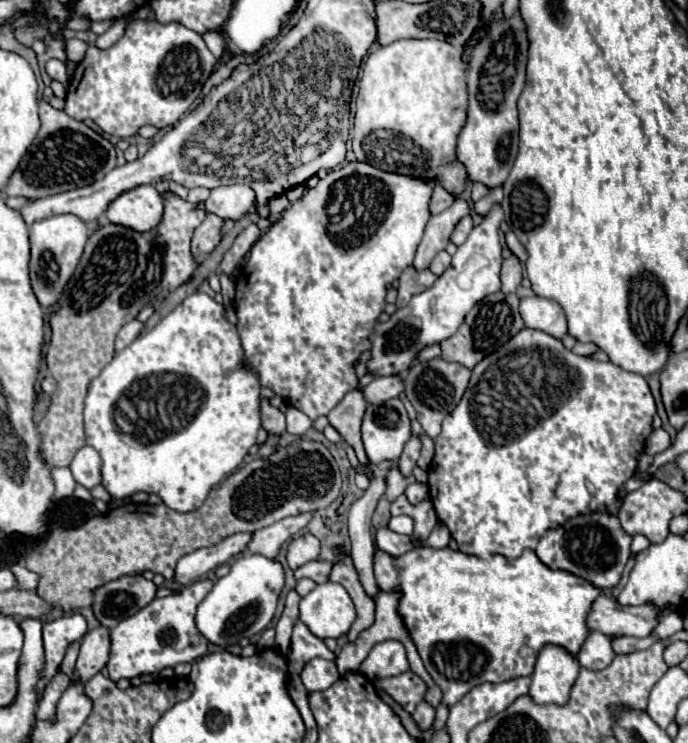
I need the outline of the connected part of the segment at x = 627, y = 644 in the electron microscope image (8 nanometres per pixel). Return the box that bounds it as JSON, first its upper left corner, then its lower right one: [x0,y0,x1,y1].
[612,636,654,656]

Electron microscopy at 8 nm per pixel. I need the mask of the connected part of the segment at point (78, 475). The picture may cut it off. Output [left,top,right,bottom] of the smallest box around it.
[70,446,102,490]

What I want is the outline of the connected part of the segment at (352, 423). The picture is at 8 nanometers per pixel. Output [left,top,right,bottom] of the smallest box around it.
[326,390,368,464]

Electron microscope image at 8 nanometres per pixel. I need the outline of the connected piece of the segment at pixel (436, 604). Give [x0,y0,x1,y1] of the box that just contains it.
[374,548,602,706]

